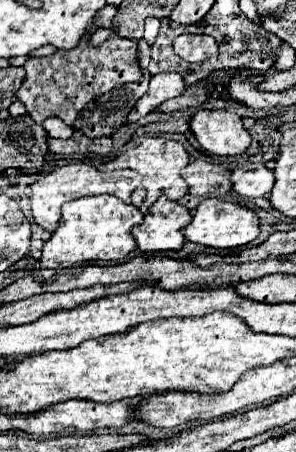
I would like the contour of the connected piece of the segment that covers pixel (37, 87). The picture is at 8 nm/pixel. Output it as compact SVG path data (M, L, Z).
M113 34L99 46L85 46L83 36L79 48L73 48L71 52L57 50L47 58L29 58L23 68L27 78L17 92L17 98L25 104L27 114L35 120L35 124L43 124L49 116L57 116L67 126L73 126L77 114L89 100L111 92L117 84L135 82L141 76L137 62L137 42L119 38L119 34Z

